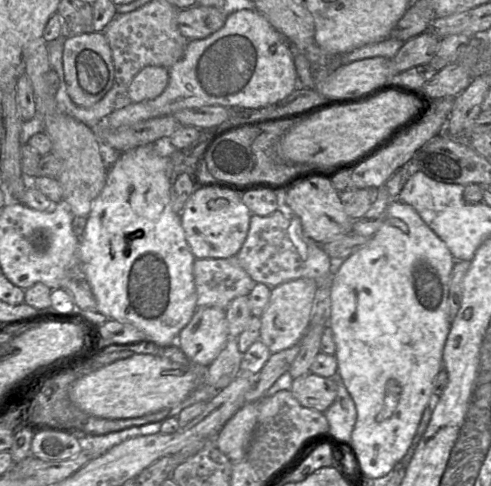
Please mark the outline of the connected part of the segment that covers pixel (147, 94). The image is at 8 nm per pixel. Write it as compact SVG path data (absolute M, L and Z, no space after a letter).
M146 66L141 69L126 88L132 103L158 97L168 85L169 69L162 66Z

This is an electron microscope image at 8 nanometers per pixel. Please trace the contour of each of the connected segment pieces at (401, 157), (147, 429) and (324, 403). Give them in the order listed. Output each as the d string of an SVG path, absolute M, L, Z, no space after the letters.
M444 97L427 103L424 113L409 130L401 134L391 146L351 171L348 190L341 194L348 195L357 189L381 187L397 170L407 164L427 141L444 133L452 112L454 98Z
M151 423L151 425L133 426L104 435L87 435L79 439L79 442L81 449L91 453L92 460L129 438L156 434L159 431L159 426L160 424Z
M309 372L293 379L290 391L304 407L324 412L334 402L338 391L338 378L321 377Z

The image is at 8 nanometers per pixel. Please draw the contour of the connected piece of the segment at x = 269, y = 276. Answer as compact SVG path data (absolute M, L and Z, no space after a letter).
M279 210L268 216L251 215L247 237L236 258L256 283L270 288L299 278L312 279L319 284L334 272L335 266L321 245L305 235L300 219Z

